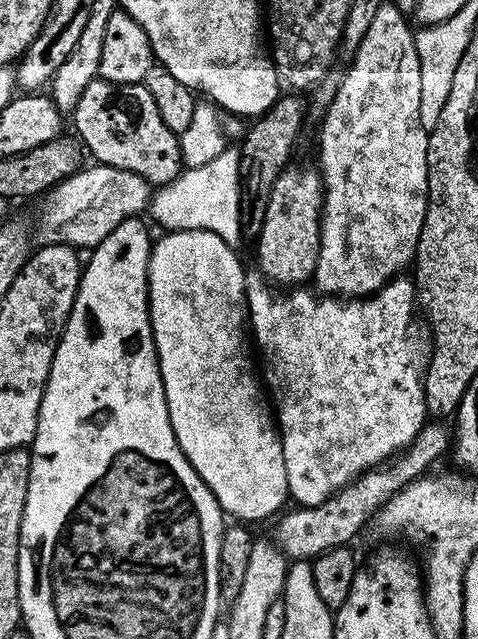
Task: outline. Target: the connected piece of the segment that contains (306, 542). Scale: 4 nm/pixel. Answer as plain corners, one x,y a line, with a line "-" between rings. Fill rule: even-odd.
427,422
416,438
393,459
376,469
361,473
351,483
346,484
335,495
331,495
323,503
315,507
299,506
295,510
286,511
279,519
275,542
288,559
312,560
329,549
344,547
361,530
361,528
380,511
393,496
414,480
420,479
451,446
451,432
441,422

